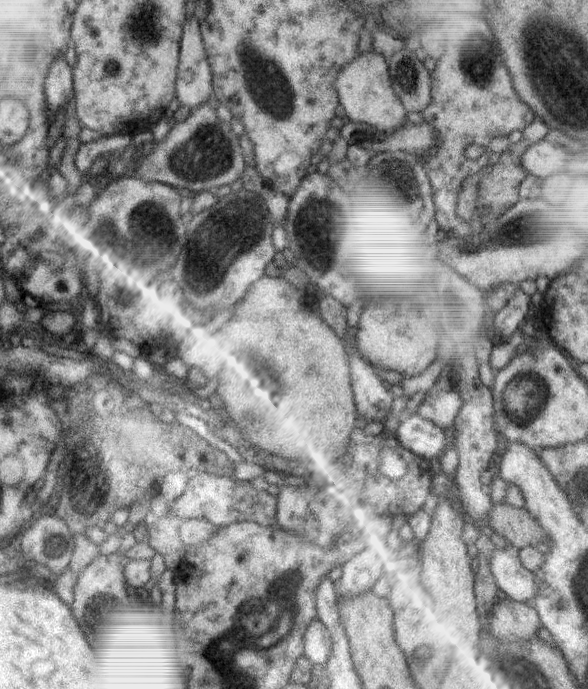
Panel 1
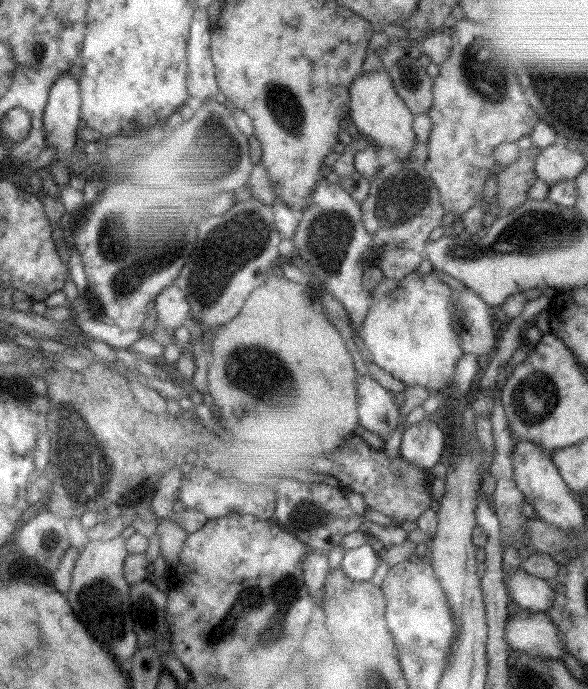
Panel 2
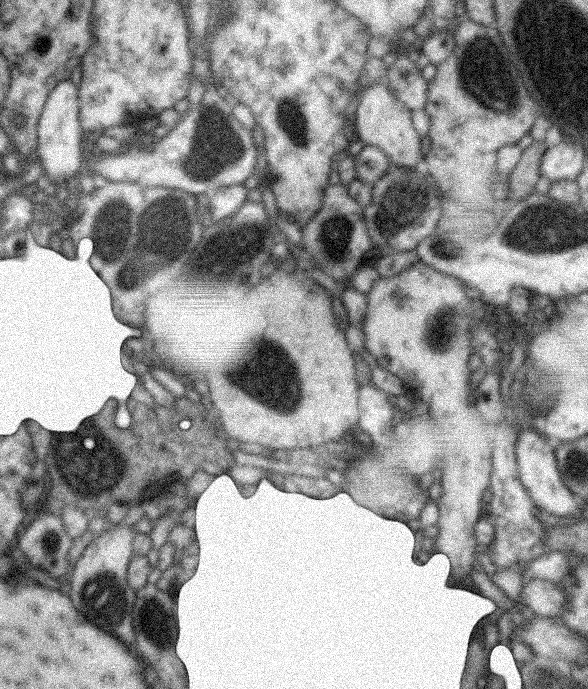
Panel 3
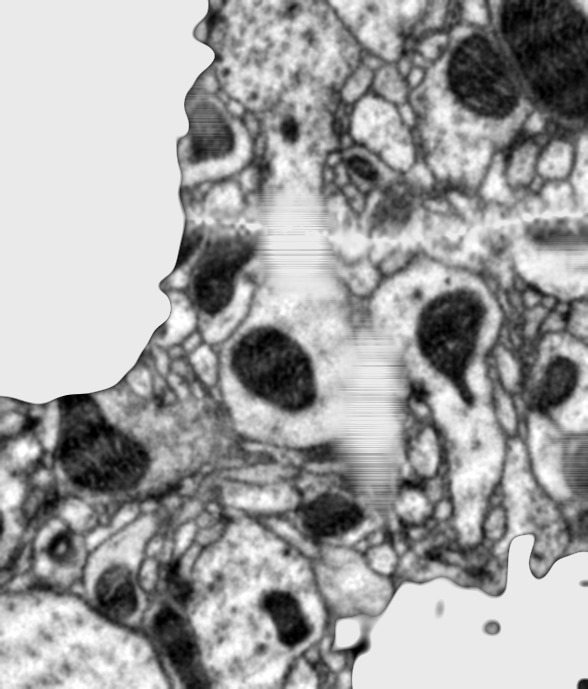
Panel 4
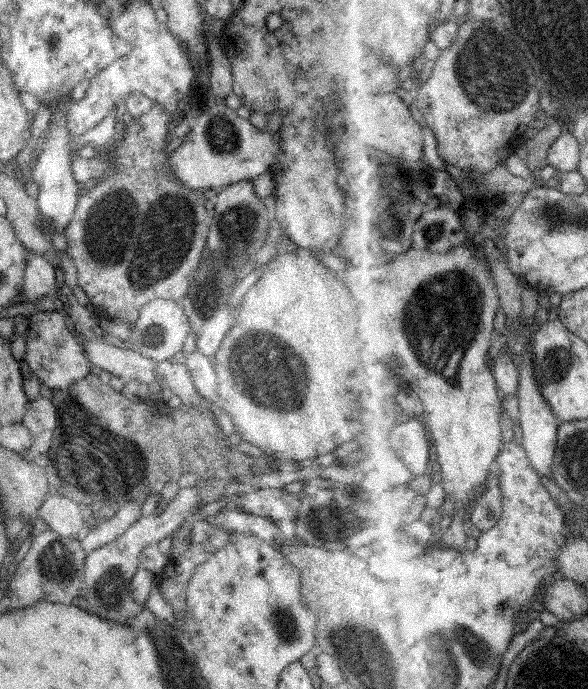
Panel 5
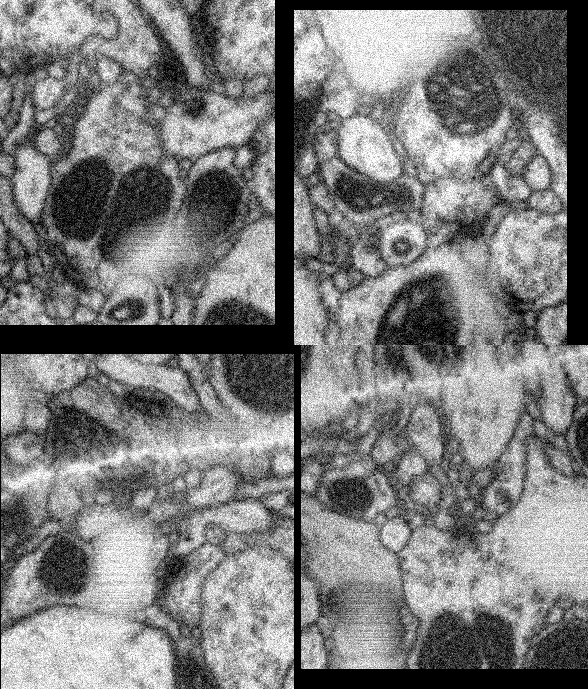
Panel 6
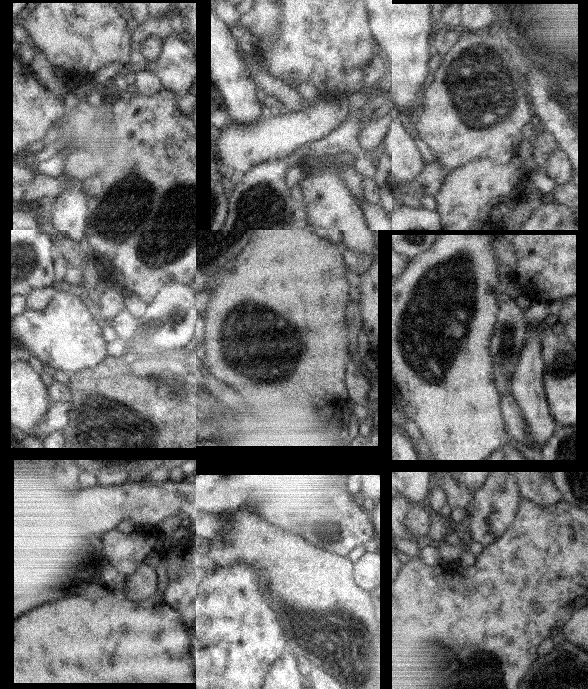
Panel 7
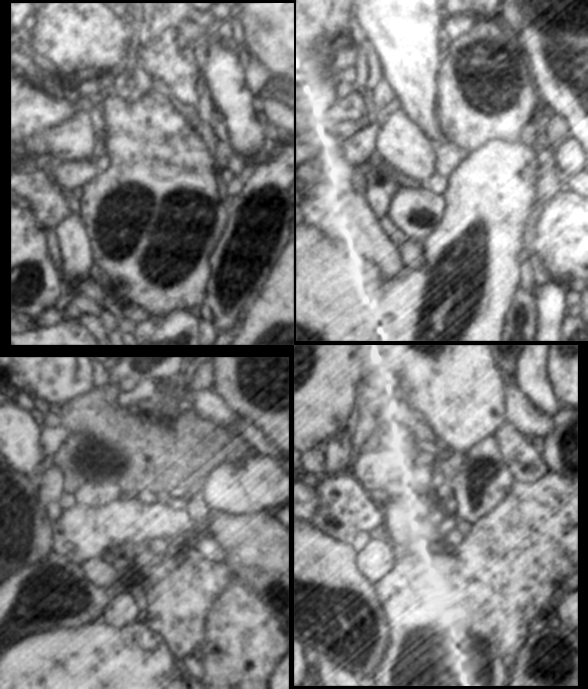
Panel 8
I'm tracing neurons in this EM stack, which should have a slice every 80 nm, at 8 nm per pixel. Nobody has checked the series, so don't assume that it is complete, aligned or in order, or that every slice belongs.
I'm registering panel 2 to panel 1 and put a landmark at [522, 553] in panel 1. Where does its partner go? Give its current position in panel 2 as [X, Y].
[528, 559]

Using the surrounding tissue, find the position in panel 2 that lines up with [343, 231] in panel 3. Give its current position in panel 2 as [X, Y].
[343, 231]

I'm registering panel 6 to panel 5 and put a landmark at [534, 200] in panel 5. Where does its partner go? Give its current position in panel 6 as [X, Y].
[506, 219]

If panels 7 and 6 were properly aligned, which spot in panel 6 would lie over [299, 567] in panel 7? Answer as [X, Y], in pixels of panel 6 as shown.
[326, 530]

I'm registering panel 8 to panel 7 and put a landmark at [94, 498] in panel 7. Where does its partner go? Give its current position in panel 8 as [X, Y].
[77, 524]

